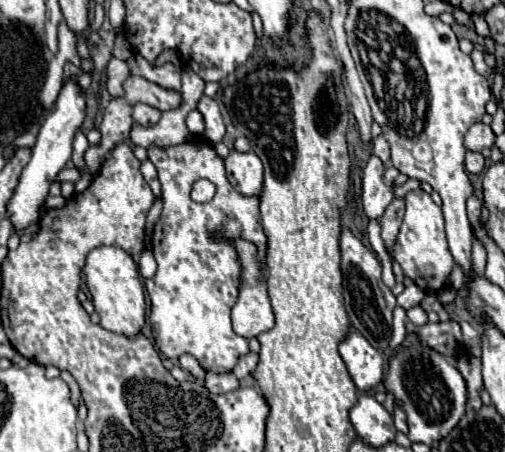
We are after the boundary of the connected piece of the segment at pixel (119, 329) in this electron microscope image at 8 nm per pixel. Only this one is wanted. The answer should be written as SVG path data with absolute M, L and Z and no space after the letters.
M101 245L87 255L83 273L95 311L101 317L101 325L113 333L127 337L137 335L145 323L145 289L133 257L119 247Z

